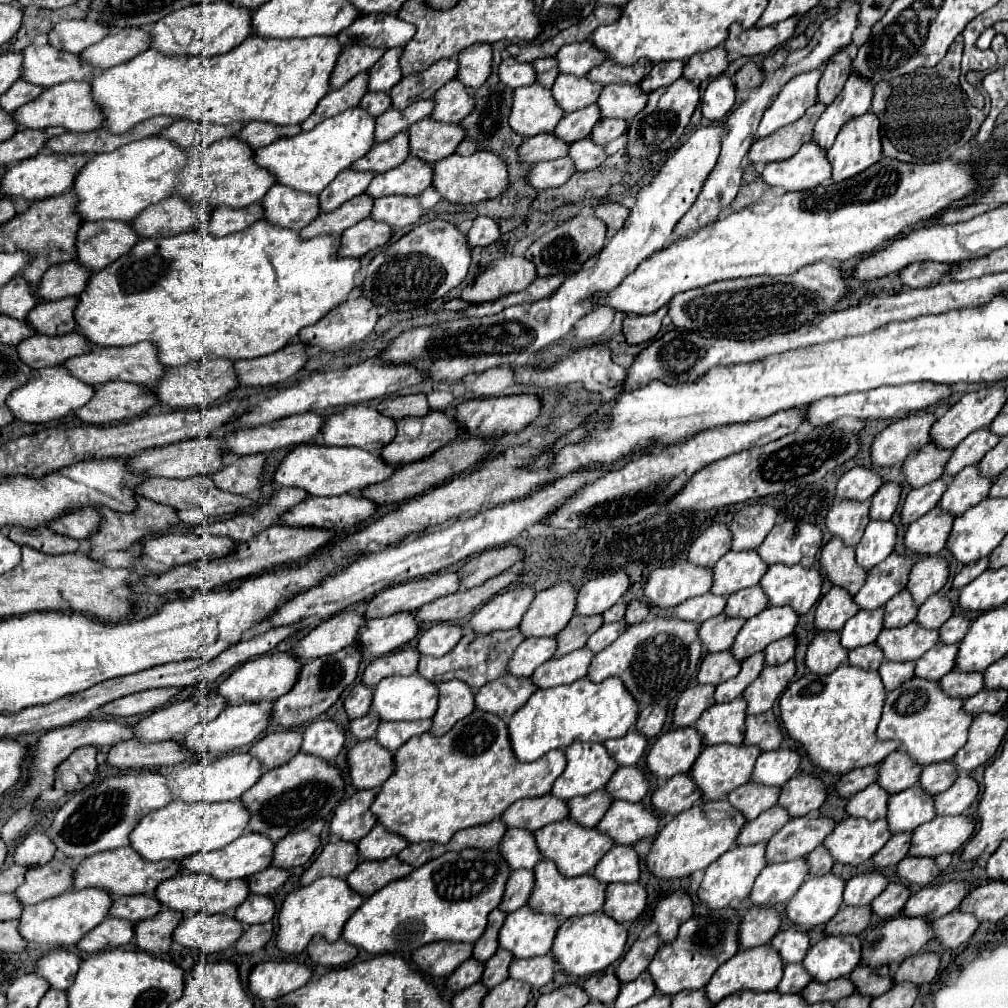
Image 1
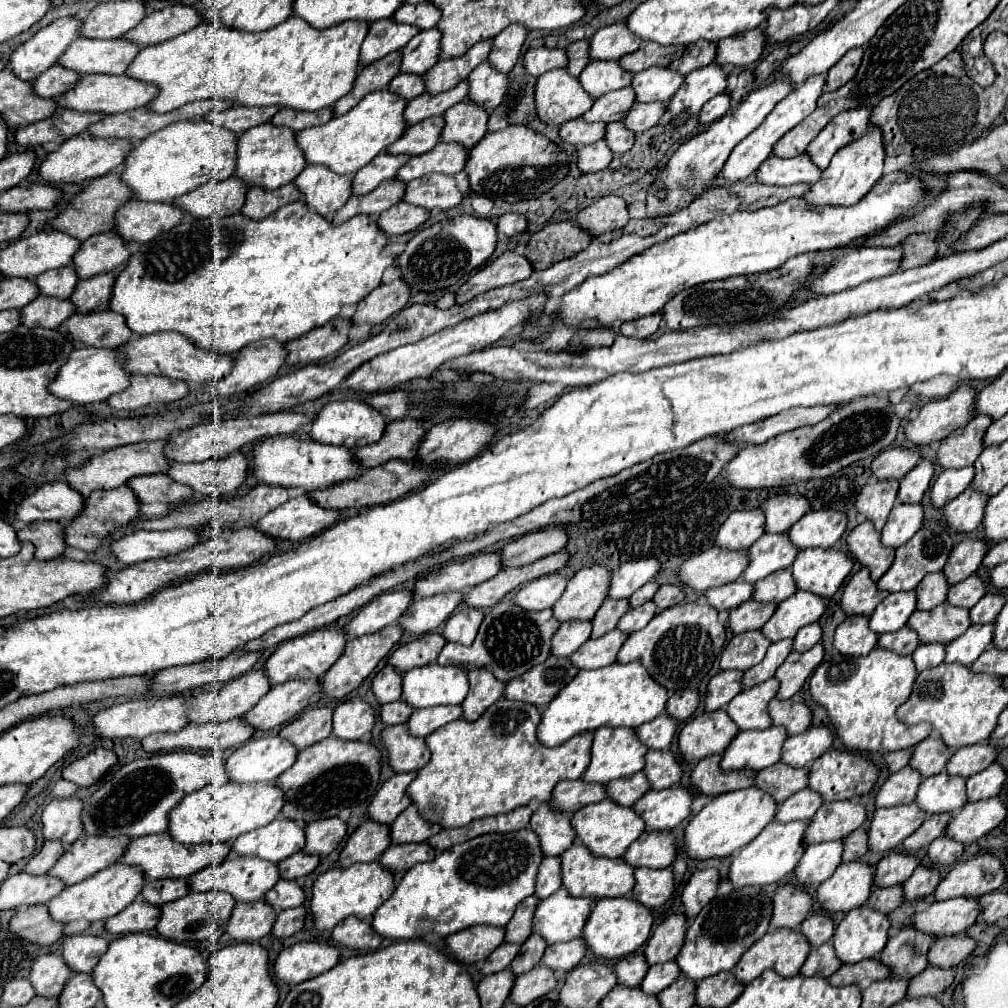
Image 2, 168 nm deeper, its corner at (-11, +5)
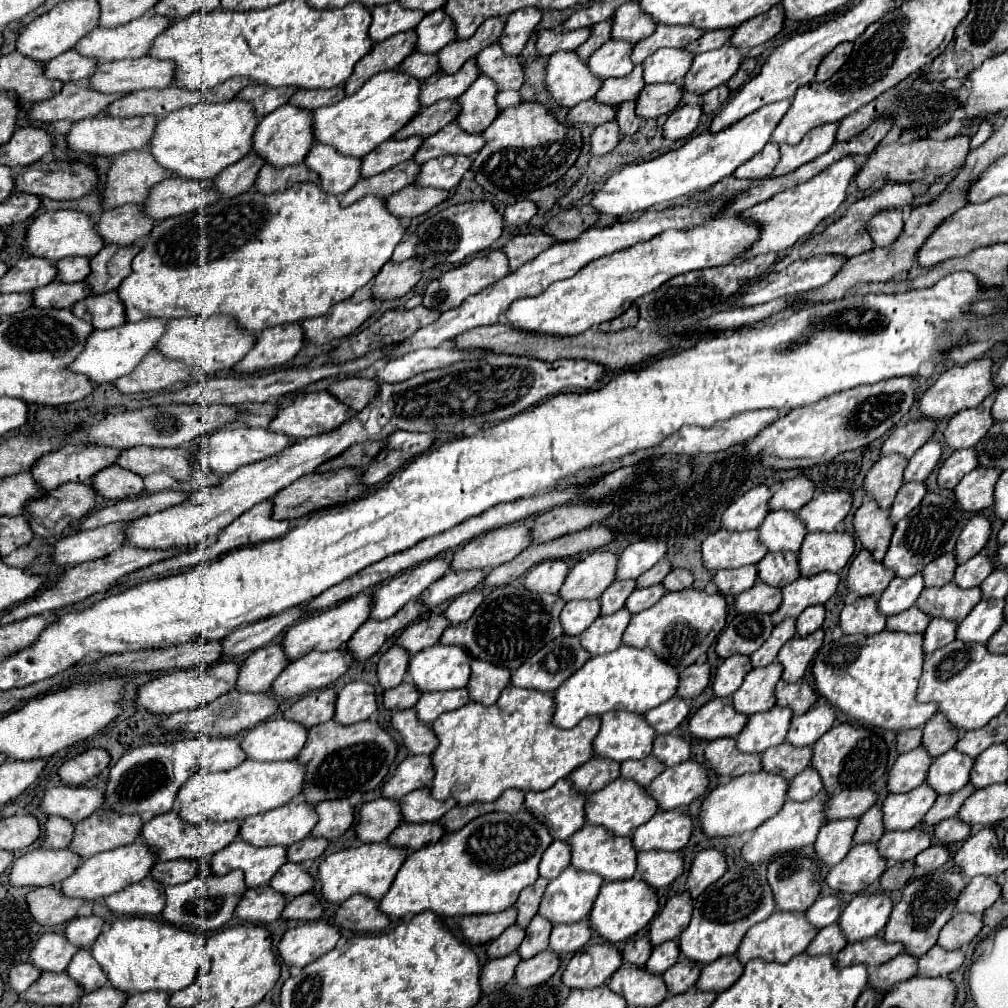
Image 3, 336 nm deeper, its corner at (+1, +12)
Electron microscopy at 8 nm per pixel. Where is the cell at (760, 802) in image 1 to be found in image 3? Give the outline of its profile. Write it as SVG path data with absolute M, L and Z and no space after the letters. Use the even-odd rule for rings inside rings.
M790 742L768 748L762 754L764 770L772 774L782 774L788 782L800 774L812 760L812 746L792 746Z

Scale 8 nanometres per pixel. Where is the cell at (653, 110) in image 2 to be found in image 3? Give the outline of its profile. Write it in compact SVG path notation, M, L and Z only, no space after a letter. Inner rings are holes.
M664 82L664 84L648 84L640 98L636 100L636 114L640 118L650 120L664 114L670 114L676 106L680 106L684 96L684 88L676 82Z

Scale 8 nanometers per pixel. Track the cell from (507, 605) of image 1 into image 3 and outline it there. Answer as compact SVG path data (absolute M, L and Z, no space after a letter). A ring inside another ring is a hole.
M546 560L536 568L530 568L526 576L526 588L534 592L558 594L564 578L568 576L568 564L564 560Z

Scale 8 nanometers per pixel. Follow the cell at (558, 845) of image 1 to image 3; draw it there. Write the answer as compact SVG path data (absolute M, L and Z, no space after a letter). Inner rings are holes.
M616 778L602 790L590 794L588 802L586 802L586 820L590 824L604 826L606 830L610 830L616 836L628 836L632 830L646 824L656 812L658 812L656 800L648 794L648 790L640 784L636 784L634 780L626 780L626 778Z

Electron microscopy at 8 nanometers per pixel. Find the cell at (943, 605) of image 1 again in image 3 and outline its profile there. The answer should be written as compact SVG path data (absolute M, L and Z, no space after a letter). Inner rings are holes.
M976 554L974 558L970 558L968 562L964 562L956 568L954 584L958 584L960 588L980 586L990 576L992 570L994 570L992 558L988 558L984 554Z

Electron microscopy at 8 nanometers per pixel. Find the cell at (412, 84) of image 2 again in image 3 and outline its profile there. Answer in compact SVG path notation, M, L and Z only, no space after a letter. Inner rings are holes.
M412 52L402 64L400 64L400 72L406 72L406 74L414 74L416 78L424 80L424 78L430 78L434 72L438 72L440 64L438 64L438 58L436 54L420 54L420 52Z

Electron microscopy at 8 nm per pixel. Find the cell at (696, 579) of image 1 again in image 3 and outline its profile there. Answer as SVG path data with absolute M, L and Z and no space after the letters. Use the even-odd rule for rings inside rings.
M720 528L702 544L704 566L712 572L722 568L740 568L758 564L768 554L768 548L758 540L758 530L730 532Z

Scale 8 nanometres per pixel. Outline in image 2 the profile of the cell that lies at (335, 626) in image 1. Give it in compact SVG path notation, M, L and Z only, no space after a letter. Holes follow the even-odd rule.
M390 591L376 595L346 623L344 631L348 637L362 637L368 633L376 633L382 627L396 623L400 615L410 607L410 603L412 603L410 591Z

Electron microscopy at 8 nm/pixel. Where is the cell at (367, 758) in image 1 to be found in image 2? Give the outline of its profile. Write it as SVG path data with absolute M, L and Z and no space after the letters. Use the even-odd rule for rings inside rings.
M392 725L380 733L380 743L386 749L388 765L394 773L418 771L428 761L428 747L424 739L416 739L408 733L406 725Z

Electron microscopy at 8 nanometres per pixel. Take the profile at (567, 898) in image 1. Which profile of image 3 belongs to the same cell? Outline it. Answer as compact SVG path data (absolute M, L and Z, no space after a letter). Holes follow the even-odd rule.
M584 824L576 834L568 838L572 846L572 866L584 872L596 872L602 874L606 882L614 880L628 880L634 876L636 870L636 848L632 846L632 836L616 838L614 834L608 834L608 830L602 830L602 826Z

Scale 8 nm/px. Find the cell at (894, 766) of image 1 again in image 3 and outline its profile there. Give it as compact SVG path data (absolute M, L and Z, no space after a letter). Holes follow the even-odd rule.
M936 712L924 726L926 728L924 728L922 746L934 758L952 750L960 738L960 730L952 730L952 726L948 726L948 718L944 718L944 714L940 714L940 712Z

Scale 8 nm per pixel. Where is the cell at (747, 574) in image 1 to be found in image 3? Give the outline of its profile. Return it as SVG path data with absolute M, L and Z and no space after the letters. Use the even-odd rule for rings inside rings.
M774 510L766 516L760 526L760 542L770 552L780 550L800 550L800 542L804 542L808 530L804 522L800 522L798 512L792 510Z

